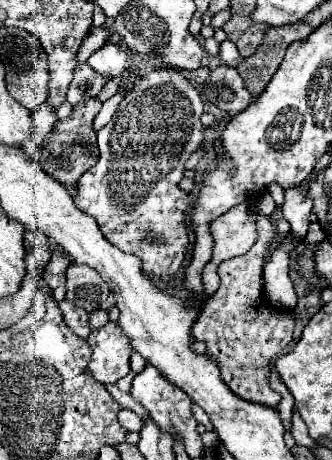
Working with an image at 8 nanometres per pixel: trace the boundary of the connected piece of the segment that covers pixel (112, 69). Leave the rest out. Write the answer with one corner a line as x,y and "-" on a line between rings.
108,39
98,51
94,51
88,59
88,65
102,73
102,75
110,75
112,79
114,77
120,77
122,71
124,71
124,65
126,65
126,47

